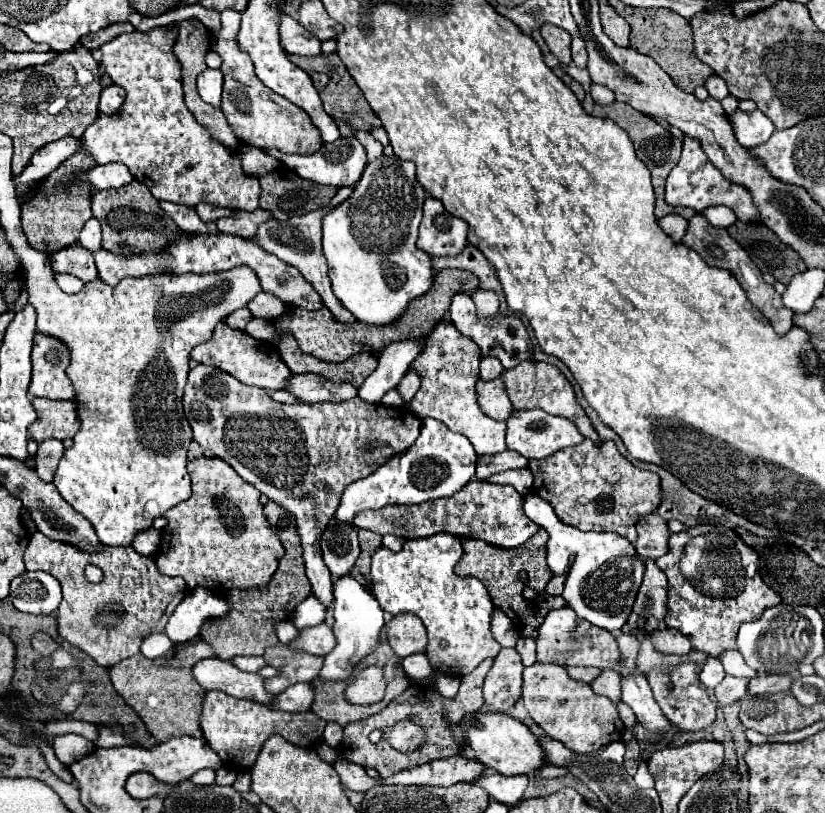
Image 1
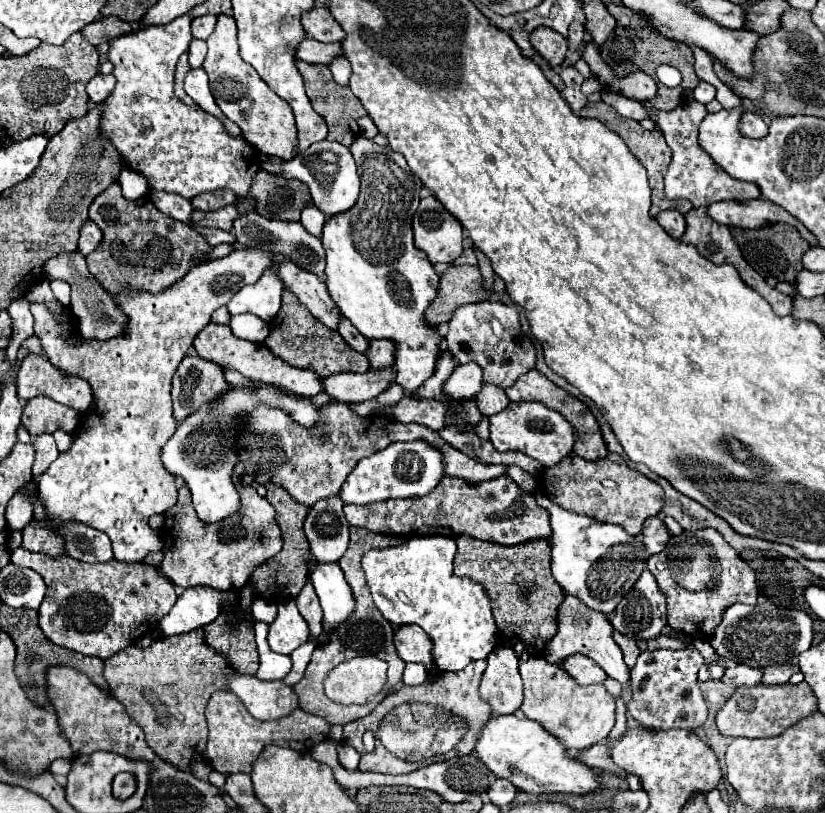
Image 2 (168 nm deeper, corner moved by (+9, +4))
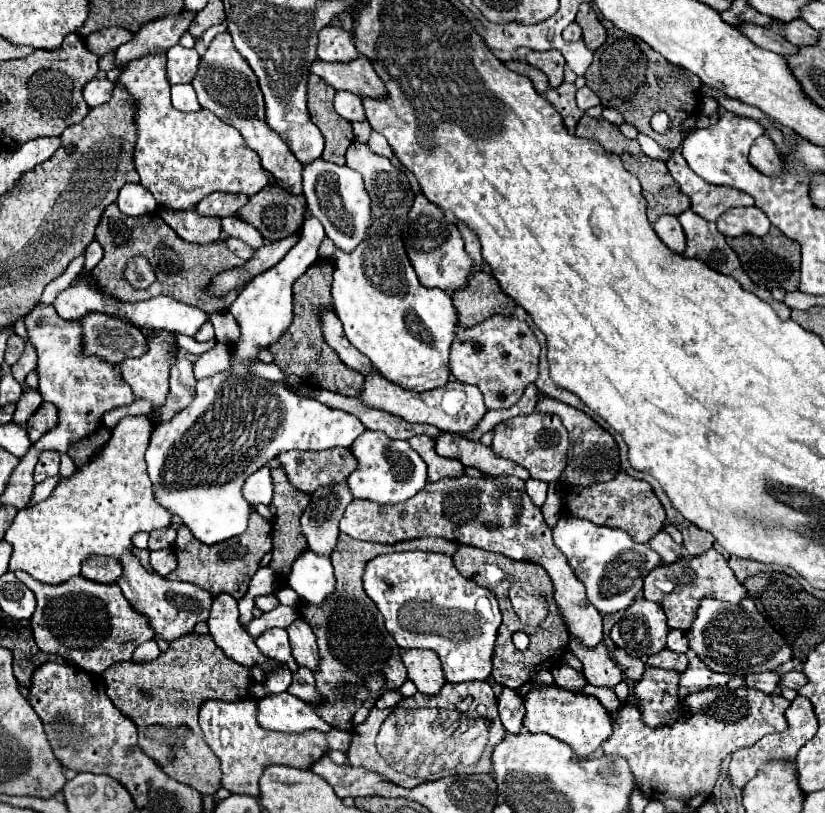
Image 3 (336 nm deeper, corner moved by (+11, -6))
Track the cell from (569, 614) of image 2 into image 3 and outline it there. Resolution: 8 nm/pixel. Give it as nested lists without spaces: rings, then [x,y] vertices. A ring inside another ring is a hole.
[[[482,476],[482,478],[442,478],[428,482],[412,500],[404,504],[372,504],[370,500],[352,500],[342,516],[340,530],[356,540],[396,544],[402,540],[440,536],[458,544],[500,552],[512,560],[528,560],[540,564],[552,584],[554,600],[564,614],[568,632],[584,646],[596,646],[602,640],[602,616],[586,598],[584,584],[574,576],[566,556],[554,546],[552,530],[544,522],[526,494],[524,480],[516,476]]]

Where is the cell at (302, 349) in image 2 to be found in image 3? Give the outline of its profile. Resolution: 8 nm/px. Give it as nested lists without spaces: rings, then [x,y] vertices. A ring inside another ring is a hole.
[[[318,260],[296,280],[294,320],[290,328],[286,330],[286,334],[274,346],[270,346],[270,352],[274,354],[276,364],[286,374],[296,374],[306,386],[338,392],[342,396],[360,396],[362,386],[364,386],[364,376],[348,368],[346,364],[342,364],[336,352],[326,344],[322,336],[322,328],[320,328],[320,312],[324,308],[332,308],[332,296],[330,296],[332,272],[334,272],[332,260]]]

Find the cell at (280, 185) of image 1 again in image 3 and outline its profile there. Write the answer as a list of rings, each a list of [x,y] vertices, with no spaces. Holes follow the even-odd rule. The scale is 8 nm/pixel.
[[[278,184],[262,188],[254,194],[236,216],[252,224],[266,240],[282,240],[300,230],[304,222],[306,200],[304,196],[292,196]]]

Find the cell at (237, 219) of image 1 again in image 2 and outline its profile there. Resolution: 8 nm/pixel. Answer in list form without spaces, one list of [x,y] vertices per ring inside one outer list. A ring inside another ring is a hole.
[[[232,204],[232,206],[220,208],[220,210],[214,210],[210,214],[194,212],[194,222],[200,224],[200,226],[210,226],[210,228],[220,228],[220,230],[230,232],[232,230],[232,224],[234,224],[234,218],[238,218],[238,216],[240,216],[240,212]]]

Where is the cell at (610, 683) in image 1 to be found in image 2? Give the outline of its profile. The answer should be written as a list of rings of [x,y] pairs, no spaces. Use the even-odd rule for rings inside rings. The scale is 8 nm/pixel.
[[[574,654],[572,658],[564,660],[564,670],[578,682],[578,684],[604,684],[606,672],[594,664],[590,658],[582,654]]]

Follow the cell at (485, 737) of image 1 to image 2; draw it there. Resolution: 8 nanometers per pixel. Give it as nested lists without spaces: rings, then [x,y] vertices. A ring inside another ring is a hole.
[[[514,714],[490,718],[480,730],[480,738],[476,740],[474,752],[498,778],[506,778],[516,788],[526,792],[588,794],[600,786],[594,770],[570,758],[568,750],[552,734],[548,734],[538,722],[528,718],[518,718]]]

